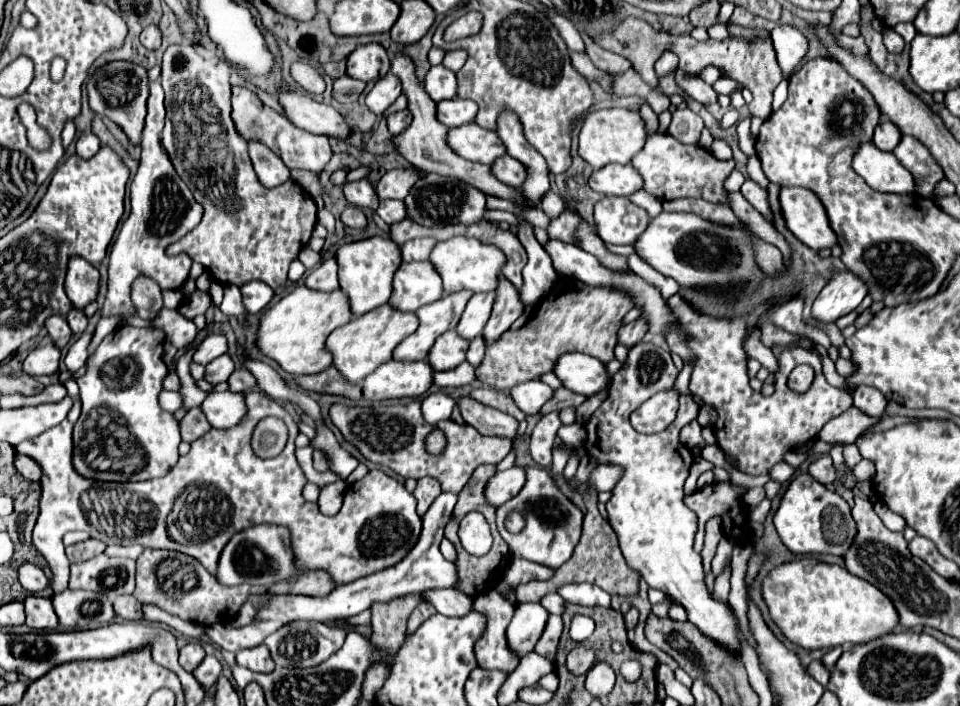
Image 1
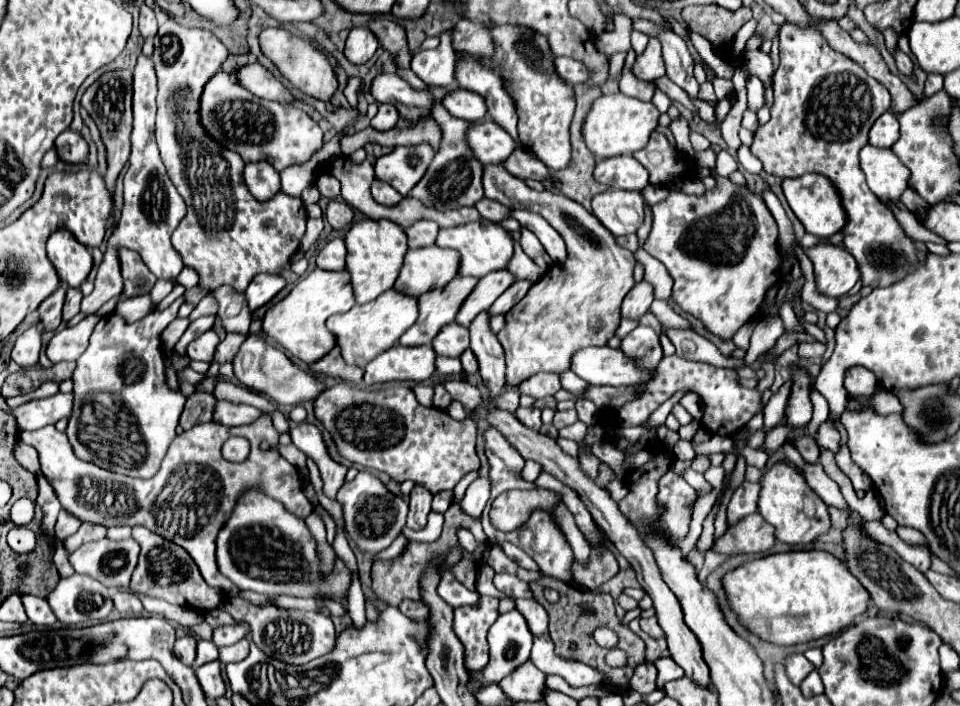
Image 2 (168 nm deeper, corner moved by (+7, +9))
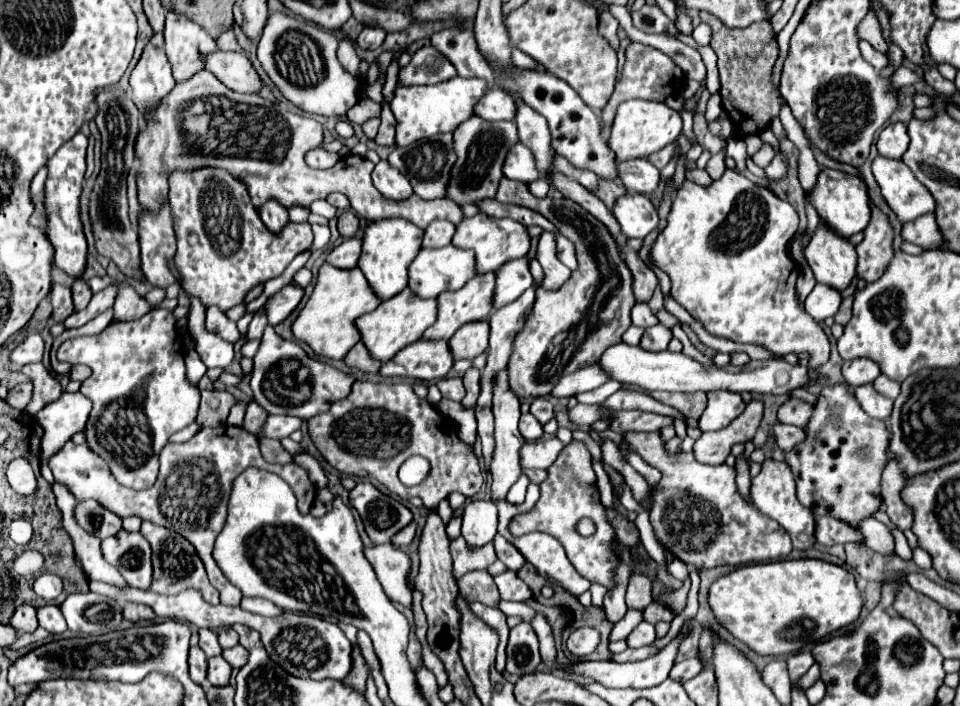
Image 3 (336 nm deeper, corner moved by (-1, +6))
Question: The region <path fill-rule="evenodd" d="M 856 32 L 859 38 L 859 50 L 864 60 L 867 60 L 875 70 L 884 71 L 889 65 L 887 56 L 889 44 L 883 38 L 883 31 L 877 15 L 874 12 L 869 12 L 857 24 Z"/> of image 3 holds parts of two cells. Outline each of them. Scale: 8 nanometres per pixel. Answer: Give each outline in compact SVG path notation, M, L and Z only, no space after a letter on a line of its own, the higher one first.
M869 12L867 16L862 19L856 28L859 40L865 40L881 52L887 53L889 44L883 38L883 31L881 30L880 22L874 12Z
M859 40L859 50L864 60L867 60L868 64L872 65L875 70L884 71L889 65L887 53L875 50L875 48L868 42L865 42L865 40Z

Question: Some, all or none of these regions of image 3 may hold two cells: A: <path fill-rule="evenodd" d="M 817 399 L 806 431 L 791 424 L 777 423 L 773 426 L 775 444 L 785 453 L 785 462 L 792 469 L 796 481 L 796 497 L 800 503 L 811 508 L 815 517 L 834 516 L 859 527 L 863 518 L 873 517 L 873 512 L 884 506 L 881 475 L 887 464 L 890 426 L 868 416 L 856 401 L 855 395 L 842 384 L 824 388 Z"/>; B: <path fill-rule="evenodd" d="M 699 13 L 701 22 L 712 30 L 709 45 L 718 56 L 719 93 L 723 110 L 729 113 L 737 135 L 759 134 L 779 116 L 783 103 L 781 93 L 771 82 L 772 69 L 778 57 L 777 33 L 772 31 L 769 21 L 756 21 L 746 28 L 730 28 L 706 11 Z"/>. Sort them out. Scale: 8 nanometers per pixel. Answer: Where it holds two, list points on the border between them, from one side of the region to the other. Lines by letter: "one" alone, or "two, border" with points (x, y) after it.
A: two, border (805, 431), (804, 439), (785, 453)
B: one

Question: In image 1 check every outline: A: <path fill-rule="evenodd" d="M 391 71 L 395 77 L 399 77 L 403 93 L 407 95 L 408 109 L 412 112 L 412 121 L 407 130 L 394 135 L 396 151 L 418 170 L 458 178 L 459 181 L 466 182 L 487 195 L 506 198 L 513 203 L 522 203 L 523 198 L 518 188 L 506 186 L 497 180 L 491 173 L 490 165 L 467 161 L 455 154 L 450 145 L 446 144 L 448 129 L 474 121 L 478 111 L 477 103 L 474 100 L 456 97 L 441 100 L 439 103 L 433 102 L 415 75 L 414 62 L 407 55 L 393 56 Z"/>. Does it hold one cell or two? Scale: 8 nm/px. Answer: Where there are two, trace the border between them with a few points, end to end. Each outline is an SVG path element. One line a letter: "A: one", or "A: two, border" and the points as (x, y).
A: two, border (436, 103), (435, 114), (448, 128)

